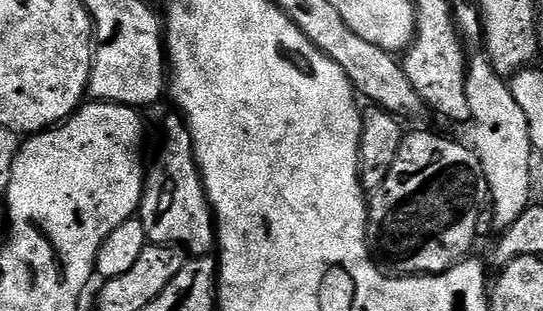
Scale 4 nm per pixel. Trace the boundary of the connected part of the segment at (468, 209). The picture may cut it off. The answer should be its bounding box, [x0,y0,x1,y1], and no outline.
[367,130,490,276]

